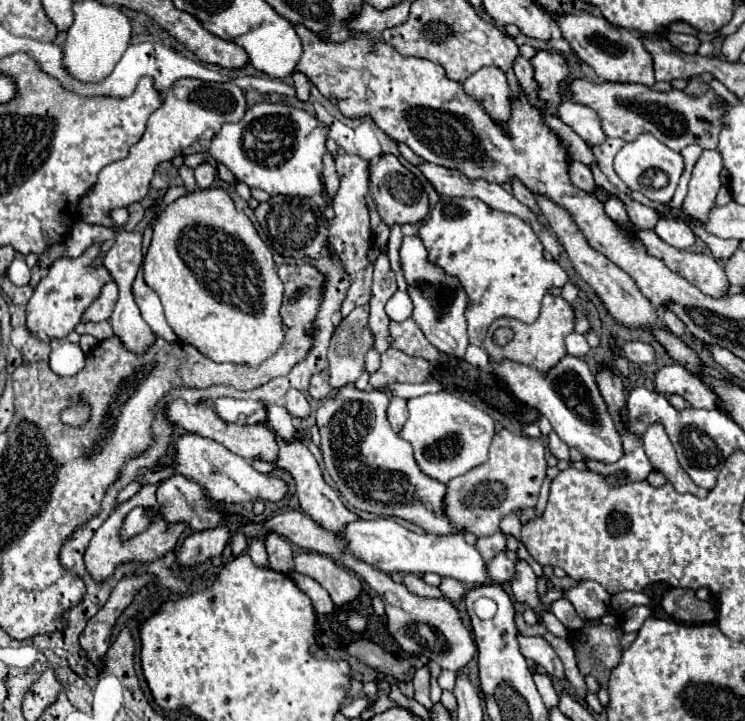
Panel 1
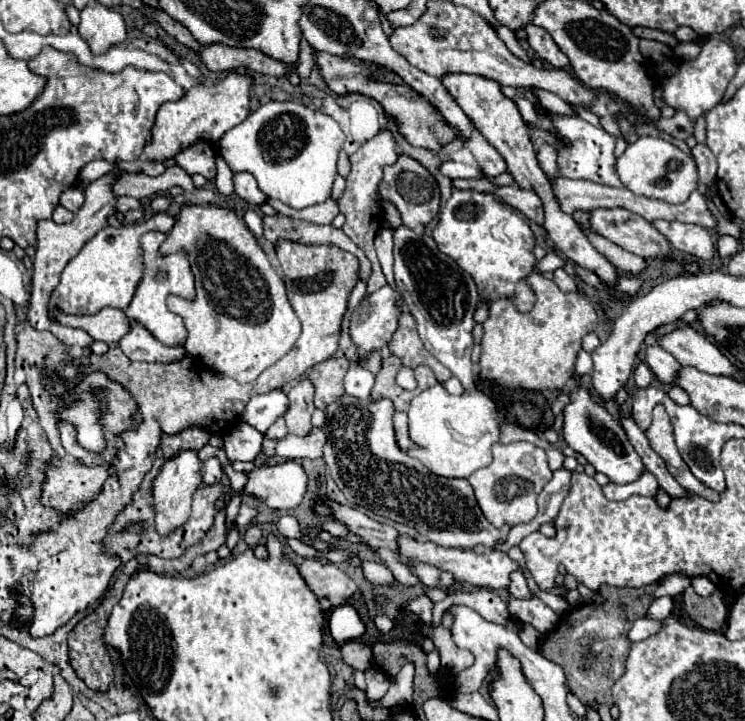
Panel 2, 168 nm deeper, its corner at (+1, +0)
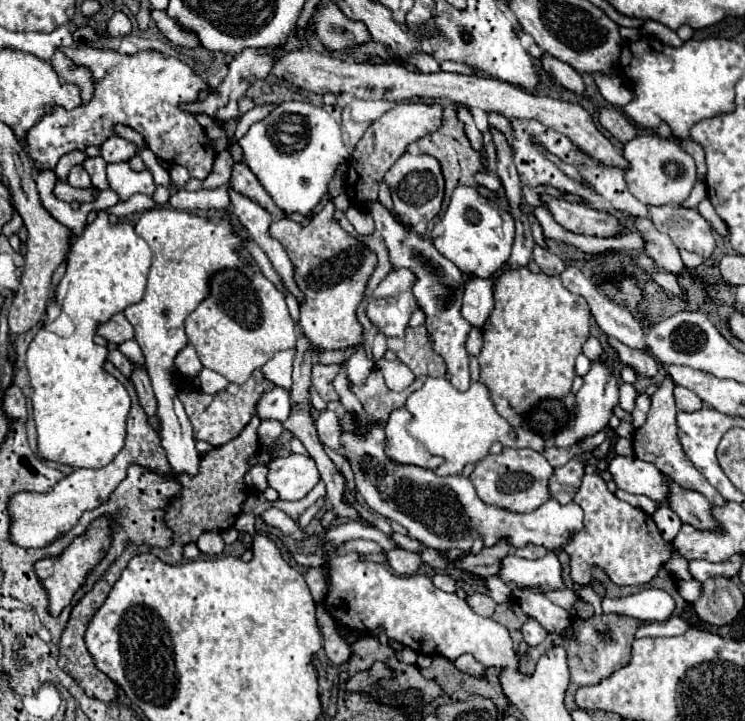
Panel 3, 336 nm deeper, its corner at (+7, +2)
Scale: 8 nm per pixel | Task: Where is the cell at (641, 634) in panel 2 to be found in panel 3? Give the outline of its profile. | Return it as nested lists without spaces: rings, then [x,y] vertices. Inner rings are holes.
[[[671,616],[667,622],[651,622],[645,624],[637,630],[637,638],[647,638],[647,636],[681,636],[689,628],[689,622],[683,620],[681,616]]]

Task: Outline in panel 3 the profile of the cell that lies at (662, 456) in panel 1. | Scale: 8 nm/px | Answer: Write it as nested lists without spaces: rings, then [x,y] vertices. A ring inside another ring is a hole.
[[[665,376],[663,382],[659,384],[659,390],[653,394],[651,398],[651,410],[649,410],[649,416],[647,416],[647,422],[635,430],[635,436],[633,436],[633,454],[635,458],[639,460],[645,460],[645,462],[651,462],[655,464],[661,472],[665,472],[673,482],[677,482],[681,488],[687,488],[687,490],[695,490],[695,492],[701,492],[703,496],[709,498],[711,504],[715,506],[725,506],[725,498],[705,480],[705,476],[693,466],[693,462],[687,458],[687,454],[683,452],[681,448],[681,442],[679,442],[679,436],[677,436],[677,404],[675,404],[675,396],[673,396],[673,378],[671,376]]]

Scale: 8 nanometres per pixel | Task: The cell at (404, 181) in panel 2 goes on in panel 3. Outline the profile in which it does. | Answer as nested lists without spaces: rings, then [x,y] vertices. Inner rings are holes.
[[[405,152],[385,174],[385,182],[391,190],[393,198],[393,210],[395,214],[403,216],[405,222],[409,224],[419,224],[419,222],[429,222],[433,220],[443,204],[443,192],[445,192],[445,182],[441,174],[441,166],[433,156],[419,154],[413,156]]]

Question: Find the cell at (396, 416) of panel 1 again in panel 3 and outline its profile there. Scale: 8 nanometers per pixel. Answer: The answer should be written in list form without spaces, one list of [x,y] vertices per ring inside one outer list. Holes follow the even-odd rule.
[[[399,408],[391,412],[391,418],[385,426],[387,432],[387,442],[385,442],[385,454],[389,460],[395,464],[411,464],[411,466],[421,466],[427,470],[439,468],[443,464],[441,456],[433,456],[427,452],[427,448],[409,436],[407,424],[413,416],[409,416],[407,408]]]

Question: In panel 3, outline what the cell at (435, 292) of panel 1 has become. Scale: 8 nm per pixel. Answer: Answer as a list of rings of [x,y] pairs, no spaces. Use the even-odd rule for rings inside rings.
[[[379,200],[369,202],[367,212],[375,220],[375,232],[385,238],[393,268],[409,268],[415,274],[417,282],[413,286],[413,294],[417,298],[419,308],[427,314],[425,326],[431,336],[433,350],[445,358],[447,370],[451,374],[451,384],[461,392],[467,390],[471,380],[469,380],[469,358],[467,358],[467,350],[465,350],[465,340],[467,340],[471,326],[461,316],[461,298],[463,298],[463,290],[465,290],[465,280],[461,276],[461,270],[451,260],[447,260],[443,254],[439,254],[431,240],[421,238],[421,236],[405,230],[403,226],[399,226],[395,216]]]

